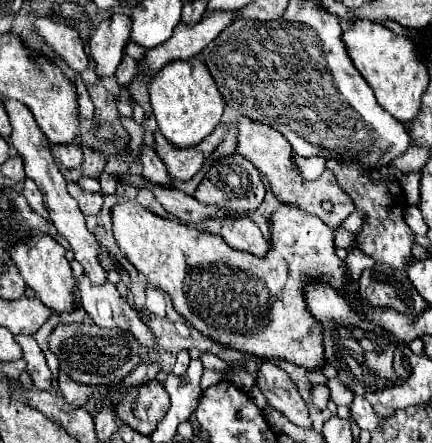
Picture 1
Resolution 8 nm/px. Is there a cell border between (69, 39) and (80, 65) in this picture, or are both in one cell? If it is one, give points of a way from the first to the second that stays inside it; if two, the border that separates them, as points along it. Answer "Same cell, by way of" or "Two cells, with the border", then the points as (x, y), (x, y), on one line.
Same cell, by way of (79, 65)

